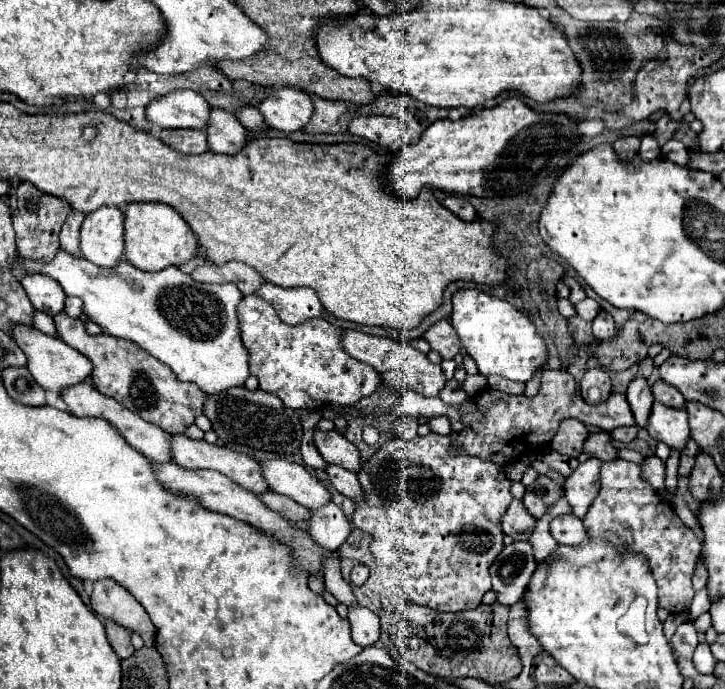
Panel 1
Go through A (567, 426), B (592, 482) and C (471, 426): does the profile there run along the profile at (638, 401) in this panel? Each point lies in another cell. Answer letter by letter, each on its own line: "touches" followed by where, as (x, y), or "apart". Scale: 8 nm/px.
A: apart
B: apart
C: touches (630, 408)

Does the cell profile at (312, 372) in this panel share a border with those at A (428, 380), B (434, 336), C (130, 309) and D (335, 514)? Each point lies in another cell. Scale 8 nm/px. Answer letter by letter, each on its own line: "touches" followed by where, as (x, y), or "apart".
A: touches (354, 356)
B: apart
C: touches (240, 336)
D: apart

